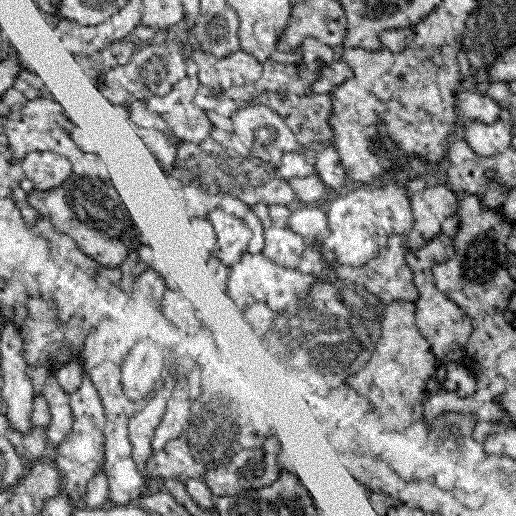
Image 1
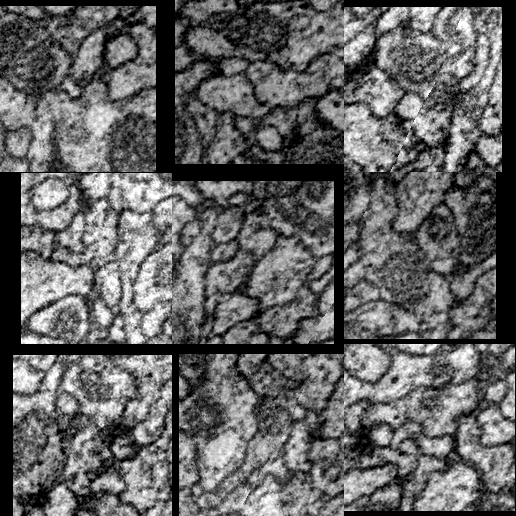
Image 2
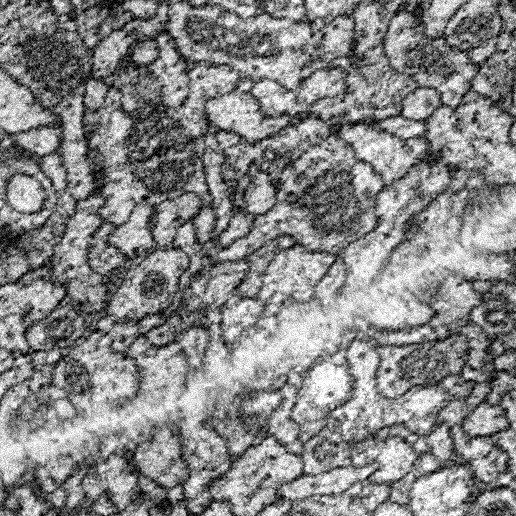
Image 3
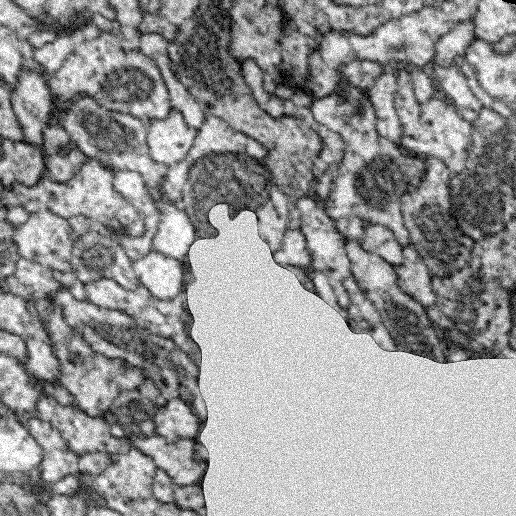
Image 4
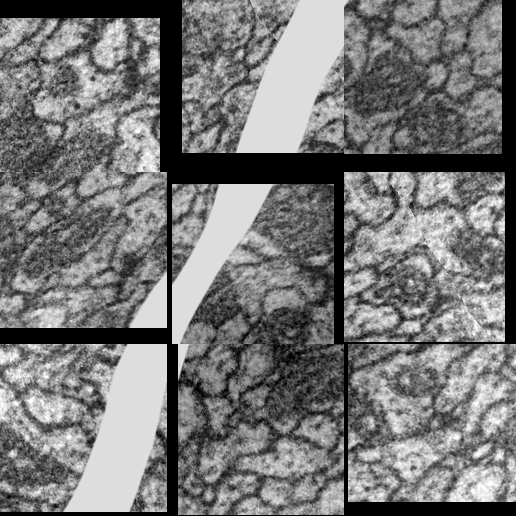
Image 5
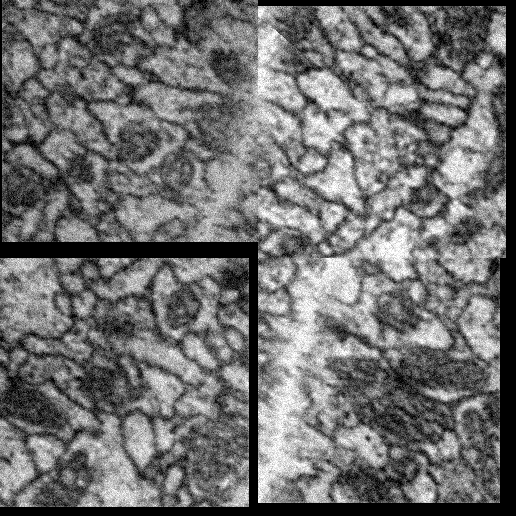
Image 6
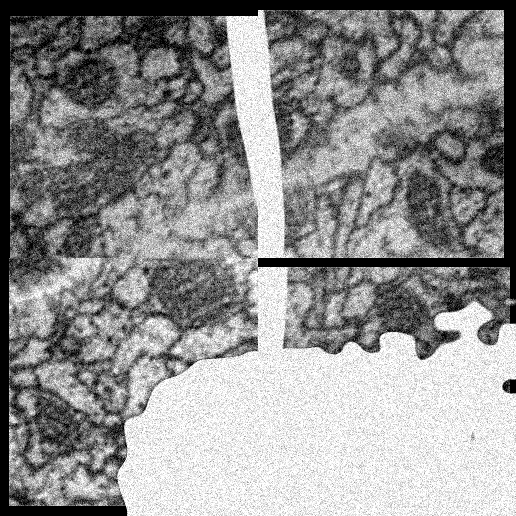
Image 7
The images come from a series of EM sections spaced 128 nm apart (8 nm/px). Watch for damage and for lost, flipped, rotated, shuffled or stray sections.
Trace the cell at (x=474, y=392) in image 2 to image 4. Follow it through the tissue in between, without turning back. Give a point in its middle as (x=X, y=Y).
(x=94, y=381)

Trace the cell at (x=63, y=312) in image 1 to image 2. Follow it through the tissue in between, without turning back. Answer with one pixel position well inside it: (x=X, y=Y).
(x=318, y=449)

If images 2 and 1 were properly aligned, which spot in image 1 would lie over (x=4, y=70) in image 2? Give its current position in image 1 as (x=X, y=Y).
(x=477, y=19)

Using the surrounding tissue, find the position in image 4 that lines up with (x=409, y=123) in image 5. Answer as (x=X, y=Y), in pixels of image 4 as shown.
(x=167, y=90)

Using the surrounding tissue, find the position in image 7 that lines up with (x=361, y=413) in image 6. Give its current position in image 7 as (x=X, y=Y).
(x=133, y=191)

